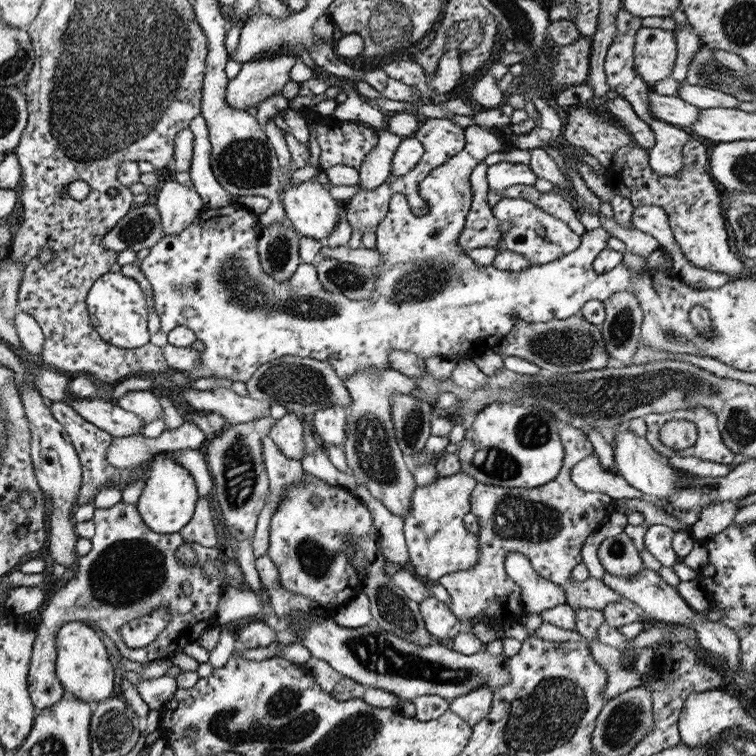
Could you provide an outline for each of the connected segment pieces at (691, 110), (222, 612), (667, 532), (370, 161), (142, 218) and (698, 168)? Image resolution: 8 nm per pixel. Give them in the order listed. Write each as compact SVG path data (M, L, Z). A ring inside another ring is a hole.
M650 92L647 96L647 110L655 119L673 127L691 127L697 121L697 108L675 96L661 96Z
M226 586L225 594L221 595L216 608L216 621L219 627L233 622L237 618L253 616L261 612L259 597L251 589L240 592L231 586Z
M661 524L648 526L643 537L643 546L655 560L659 561L661 566L670 566L676 568L679 559L673 553L671 540L673 530Z
M384 130L377 132L376 145L363 157L358 170L358 189L375 190L377 186L386 183L391 171L391 157L399 143L401 136Z
M141 204L132 206L130 211L105 233L101 245L115 252L123 249L139 252L155 246L162 236L164 234L157 209L153 204Z
M691 137L681 147L682 167L677 176L653 174L648 163L648 149L629 144L621 146L613 153L607 166L607 185L618 196L627 198L633 207L653 204L663 209L674 241L680 246L683 256L708 275L714 272L730 275L733 279L743 277L742 258L729 248L725 220L719 206L718 185L708 174L707 148L699 138Z

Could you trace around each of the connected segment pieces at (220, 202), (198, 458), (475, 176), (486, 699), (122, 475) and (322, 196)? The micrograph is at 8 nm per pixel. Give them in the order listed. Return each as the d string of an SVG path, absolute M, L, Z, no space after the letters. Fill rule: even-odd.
M195 116L188 129L193 133L193 148L188 168L188 176L194 192L200 196L204 208L221 208L234 203L235 196L225 192L210 167L210 142L205 120Z
M203 447L185 448L178 452L176 463L189 471L196 486L196 495L205 496L211 490L213 480L206 465Z
M483 161L473 167L469 178L471 186L472 199L469 212L465 215L465 222L456 245L463 250L472 248L481 248L484 246L499 246L501 242L500 230L498 230L499 221L492 215L490 206L487 204L487 182L485 180L486 168Z
M482 684L479 688L450 701L448 710L472 727L486 717L491 703L492 689Z
M47 403L52 417L65 429L65 434L68 434L80 465L82 466L82 479L80 480L79 497L77 498L79 505L93 504L95 495L107 484L114 486L117 490L123 490L123 488L136 478L146 476L146 473L150 469L152 457L150 457L149 461L140 462L130 469L111 466L106 459L106 452L112 441L112 436L108 432L97 428L95 425L92 425L91 422L85 421L84 418L75 413L73 409L63 404Z
M315 180L285 186L278 196L286 218L300 236L321 240L338 221L341 204Z

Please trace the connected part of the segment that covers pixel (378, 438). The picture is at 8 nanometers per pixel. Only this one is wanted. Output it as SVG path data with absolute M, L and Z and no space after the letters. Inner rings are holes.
M379 370L374 375L353 373L342 382L346 386L350 403L346 408L345 438L342 442L344 457L358 484L362 484L391 514L405 518L412 490L416 485L401 449L397 446L391 418L390 396L408 394L414 389L414 379L393 370ZM365 382L365 394L361 394Z

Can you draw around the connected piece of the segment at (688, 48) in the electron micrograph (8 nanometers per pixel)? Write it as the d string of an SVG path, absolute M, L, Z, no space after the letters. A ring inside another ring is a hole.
M681 26L672 32L675 36L677 57L675 57L669 77L673 78L675 82L681 83L685 79L691 58L702 45L691 26Z

